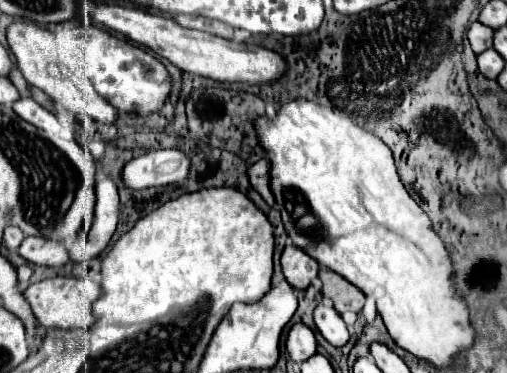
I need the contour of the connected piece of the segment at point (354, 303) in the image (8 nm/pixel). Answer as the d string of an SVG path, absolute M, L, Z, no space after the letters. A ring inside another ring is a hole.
M320 267L318 277L322 281L322 295L332 299L338 313L344 313L344 311L358 313L364 307L364 293L356 289L356 285L346 281L342 275L326 267Z

